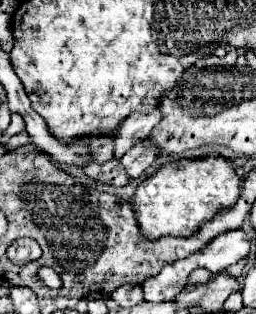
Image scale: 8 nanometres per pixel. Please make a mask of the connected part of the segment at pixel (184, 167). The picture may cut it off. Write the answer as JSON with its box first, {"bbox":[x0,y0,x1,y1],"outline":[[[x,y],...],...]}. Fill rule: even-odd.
{"bbox":[130,155,240,239],"outline":[[[208,155],[202,159],[180,159],[162,165],[138,185],[130,203],[138,225],[148,239],[158,239],[162,235],[188,237],[204,221],[212,219],[216,211],[232,207],[238,201],[238,195],[240,177],[234,171],[234,163],[222,155]]]}

